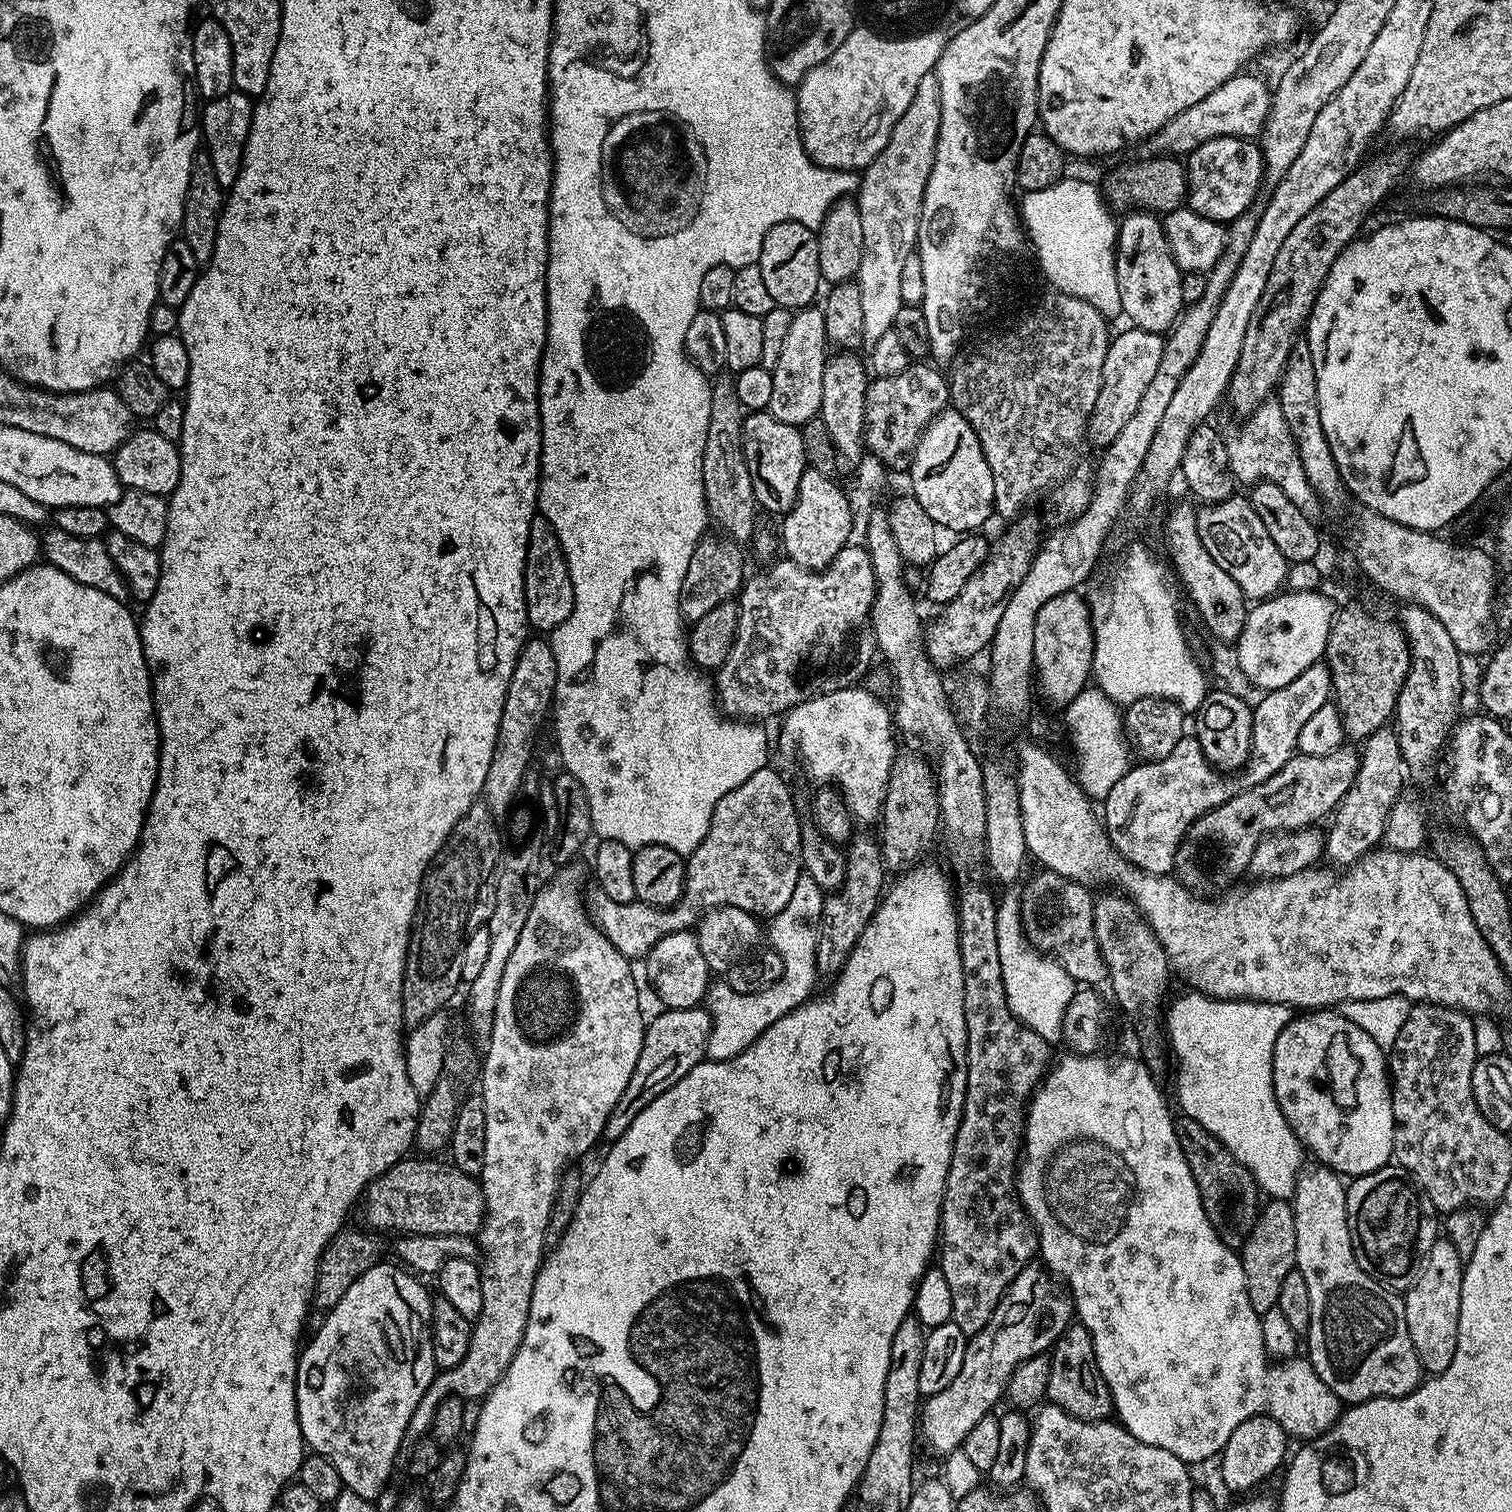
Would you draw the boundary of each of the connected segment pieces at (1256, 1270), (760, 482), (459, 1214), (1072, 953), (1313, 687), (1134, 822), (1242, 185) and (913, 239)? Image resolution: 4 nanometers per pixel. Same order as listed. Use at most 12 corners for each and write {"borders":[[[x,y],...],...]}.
{"borders":[[[1269,1199],[1238,1255],[1258,1313],[1296,1268],[1291,1203]],[[745,415],[753,494],[787,514],[806,467],[804,433]],[[398,1160],[368,1184],[369,1220],[400,1234],[479,1233],[483,1189],[454,1166]],[[1036,882],[1043,947],[1081,985],[1105,983],[1093,893]],[[1324,662],[1261,695],[1248,782],[1297,755],[1302,726],[1332,695]],[[1186,734],[1102,801],[1124,857],[1152,876],[1233,795]],[[1220,136],[1186,156],[1186,204],[1235,221],[1264,169],[1251,139]],[[918,82],[859,177],[865,341],[905,305],[940,87]]]}

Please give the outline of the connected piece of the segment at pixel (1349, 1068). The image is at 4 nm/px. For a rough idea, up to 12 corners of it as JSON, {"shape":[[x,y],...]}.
{"shape":[[1336,1010],[1278,1034],[1284,1121],[1337,1174],[1393,1159],[1386,1052]]}

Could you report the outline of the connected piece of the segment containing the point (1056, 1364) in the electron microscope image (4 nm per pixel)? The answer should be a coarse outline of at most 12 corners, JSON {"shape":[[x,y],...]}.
{"shape":[[1069,1324],[1047,1399],[1079,1420],[1107,1420],[1108,1384],[1092,1335]]}

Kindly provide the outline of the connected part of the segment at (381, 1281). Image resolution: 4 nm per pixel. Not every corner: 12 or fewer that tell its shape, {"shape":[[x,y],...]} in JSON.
{"shape":[[375,1264],[303,1345],[305,1445],[387,1486],[438,1371],[432,1300]]}

